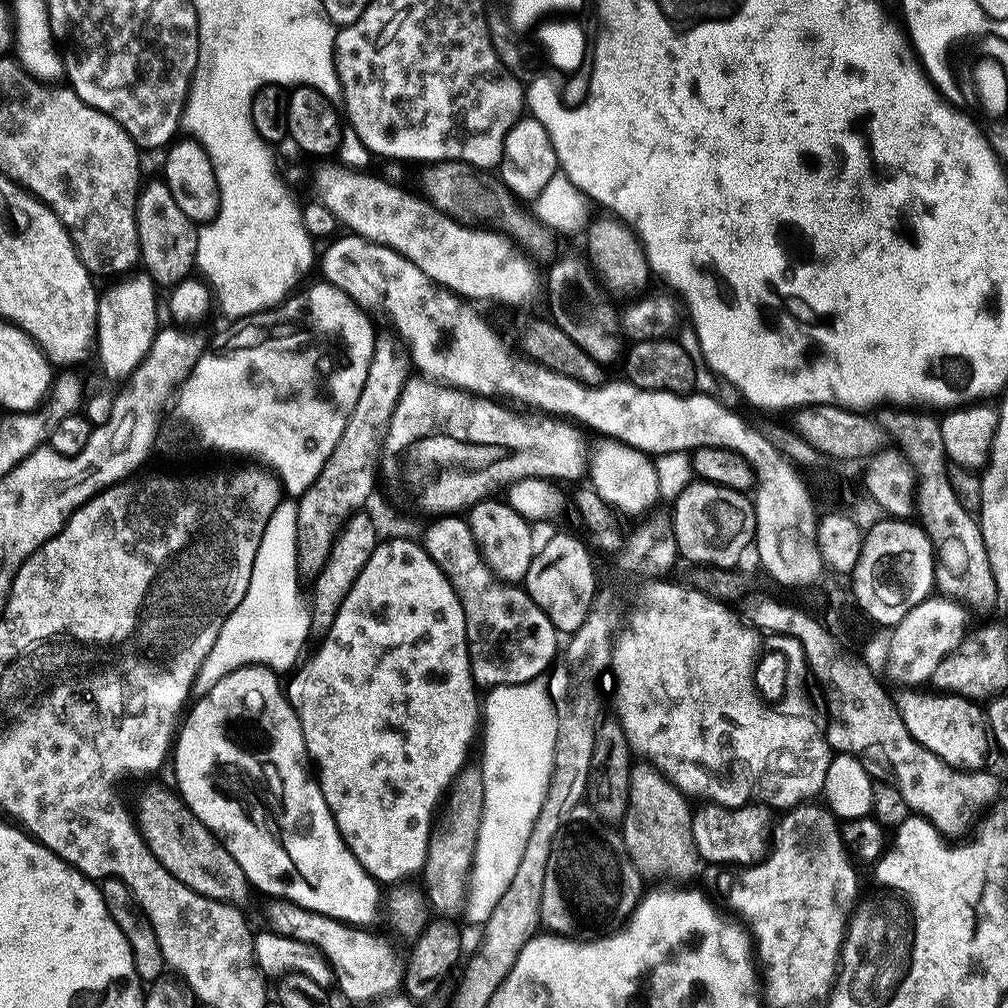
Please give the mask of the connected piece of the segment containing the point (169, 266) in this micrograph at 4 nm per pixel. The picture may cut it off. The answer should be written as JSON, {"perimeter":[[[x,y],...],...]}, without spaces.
{"perimeter":[[[156,178],[141,187],[136,198],[136,229],[140,239],[142,268],[156,286],[171,290],[189,279],[196,268],[198,250],[197,221],[186,218],[186,213],[174,202],[163,179]]]}

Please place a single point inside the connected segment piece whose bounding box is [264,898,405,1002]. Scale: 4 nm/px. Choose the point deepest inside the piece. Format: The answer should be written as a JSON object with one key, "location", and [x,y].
{"location":[367,968]}

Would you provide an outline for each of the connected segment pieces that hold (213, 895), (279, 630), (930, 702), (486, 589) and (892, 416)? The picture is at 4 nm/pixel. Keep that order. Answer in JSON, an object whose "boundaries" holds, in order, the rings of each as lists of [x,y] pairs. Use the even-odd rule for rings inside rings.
{"boundaries":[[[[152,784],[136,800],[134,819],[146,846],[152,851],[154,858],[158,858],[158,862],[162,862],[162,866],[166,866],[166,870],[170,870],[170,874],[178,878],[178,882],[190,886],[190,890],[201,891],[202,885],[196,881],[196,876],[205,876],[212,880],[212,885],[203,889],[206,898],[244,906],[248,900],[249,883],[242,866],[234,862],[223,842],[188,809],[184,799],[169,788]],[[168,828],[184,828],[184,832],[168,832]]],[[[284,498],[274,514],[270,514],[270,522],[266,522],[266,530],[254,558],[254,570],[250,570],[250,586],[246,586],[246,598],[242,598],[242,602],[238,602],[236,609],[222,622],[222,630],[218,630],[218,638],[214,638],[214,646],[210,646],[210,654],[206,654],[200,672],[192,683],[193,697],[205,696],[210,690],[214,690],[214,686],[218,686],[218,682],[222,682],[222,678],[226,678],[226,674],[239,668],[263,666],[271,668],[277,674],[288,674],[297,667],[301,659],[300,651],[312,632],[312,614],[305,594],[303,596],[300,593],[300,583],[302,577],[298,570],[298,503],[295,499]]],[[[900,690],[895,693],[896,706],[900,717],[919,744],[926,746],[938,758],[942,758],[952,768],[980,770],[988,760],[990,731],[986,712],[979,703],[955,694],[937,694],[927,690]]],[[[445,514],[431,523],[424,532],[422,546],[446,575],[462,603],[472,680],[477,687],[491,690],[502,685],[524,684],[539,677],[540,669],[550,665],[555,656],[557,659],[560,650],[560,633],[550,618],[523,587],[505,584],[492,575],[463,515]]],[[[880,410],[875,413],[874,419],[884,429],[887,439],[907,458],[916,476],[914,512],[917,517],[920,515],[918,523],[930,538],[932,551],[936,553],[935,587],[939,591],[941,588],[947,599],[963,602],[969,609],[972,607],[984,612],[991,604],[997,603],[997,595],[980,525],[977,517],[967,512],[962,502],[958,502],[950,486],[950,461],[942,446],[940,420],[931,420],[923,414],[928,415],[920,410]]]]}

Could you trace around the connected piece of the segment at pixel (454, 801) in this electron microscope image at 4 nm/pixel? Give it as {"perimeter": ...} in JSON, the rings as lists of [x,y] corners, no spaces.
{"perimeter":[[[465,763],[446,792],[446,799],[438,812],[434,831],[428,837],[428,858],[424,862],[422,877],[426,887],[427,903],[440,914],[456,914],[466,899],[468,873],[478,842],[478,826],[484,809],[484,780],[475,763]]]}

